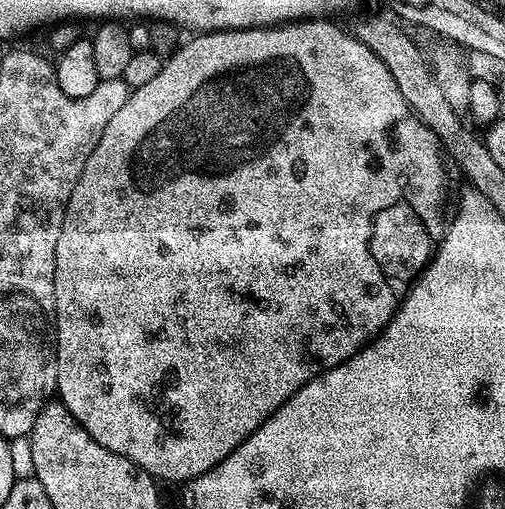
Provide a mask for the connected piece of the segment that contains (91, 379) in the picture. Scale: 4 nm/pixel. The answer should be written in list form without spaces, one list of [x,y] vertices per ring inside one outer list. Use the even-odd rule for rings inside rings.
[[[313,17],[313,18],[310,18],[310,19],[301,19],[301,20],[299,20],[299,21],[289,21],[289,22],[286,22],[286,23],[281,23],[281,24],[279,24],[279,25],[265,25],[265,26],[263,26],[263,27],[244,27],[244,28],[242,28],[242,30],[240,30],[240,31],[206,31],[206,32],[203,32],[203,33],[196,33],[196,34],[193,34],[193,35],[192,35],[192,36],[191,36],[191,38],[192,38],[192,40],[190,40],[190,41],[189,41],[189,43],[188,43],[188,40],[187,40],[187,41],[184,41],[184,42],[181,42],[181,44],[180,44],[180,46],[179,46],[179,47],[177,47],[177,48],[176,48],[176,50],[175,50],[175,51],[173,51],[173,52],[172,52],[172,54],[171,54],[171,55],[169,55],[169,56],[167,56],[167,58],[165,58],[165,59],[164,59],[164,64],[163,64],[163,65],[162,65],[162,70],[161,70],[161,71],[159,71],[159,72],[158,72],[158,74],[157,74],[157,75],[156,75],[156,76],[155,76],[155,77],[154,77],[154,78],[153,78],[153,79],[151,79],[151,80],[150,80],[150,81],[149,81],[149,82],[148,82],[148,83],[147,83],[147,84],[146,84],[146,85],[142,85],[142,86],[141,86],[141,87],[137,87],[137,88],[135,88],[135,90],[133,90],[133,91],[132,91],[132,92],[131,92],[131,94],[129,94],[129,97],[128,97],[128,100],[127,100],[127,101],[126,101],[126,105],[122,105],[122,109],[118,109],[118,113],[114,113],[114,118],[112,118],[112,120],[111,120],[111,121],[110,121],[110,125],[106,125],[106,130],[105,130],[105,131],[103,131],[103,133],[102,133],[102,137],[101,137],[101,139],[99,139],[99,140],[98,140],[98,145],[94,145],[94,153],[90,153],[90,157],[89,157],[89,158],[88,158],[88,160],[87,160],[87,161],[86,161],[86,169],[82,169],[82,177],[78,177],[78,185],[74,185],[74,193],[70,193],[70,201],[69,201],[69,202],[68,202],[68,204],[67,204],[67,205],[66,205],[66,213],[65,213],[65,214],[64,214],[64,220],[63,220],[63,221],[62,221],[62,233],[58,233],[58,249],[57,249],[57,250],[56,250],[56,268],[55,268],[55,269],[54,269],[54,297],[55,297],[55,298],[56,298],[56,360],[57,360],[57,361],[58,361],[58,369],[59,369],[59,373],[58,373],[58,381],[57,381],[57,382],[56,382],[56,386],[57,386],[57,396],[58,396],[58,397],[59,397],[59,400],[60,400],[60,401],[61,401],[61,403],[63,403],[63,404],[64,404],[64,407],[65,407],[65,408],[67,408],[67,410],[68,410],[68,411],[69,411],[69,412],[70,412],[70,414],[71,414],[71,415],[72,415],[72,416],[74,416],[74,418],[75,418],[75,419],[76,419],[76,420],[77,420],[77,421],[79,421],[79,423],[80,423],[80,427],[82,427],[82,428],[85,428],[85,429],[86,429],[86,433],[87,433],[87,434],[88,434],[88,436],[89,436],[89,437],[91,437],[91,439],[93,439],[93,440],[94,440],[94,441],[98,441],[98,445],[102,445],[102,446],[103,446],[103,447],[105,447],[105,448],[106,448],[106,449],[110,449],[110,450],[111,450],[111,451],[113,451],[113,452],[114,452],[114,453],[118,453],[118,454],[119,454],[119,455],[121,455],[121,456],[122,456],[122,457],[126,457],[126,458],[127,458],[127,459],[128,459],[128,460],[129,460],[129,461],[130,461],[130,462],[132,462],[132,464],[134,464],[134,465],[135,465],[135,467],[139,467],[139,468],[140,468],[140,470],[141,470],[141,471],[149,471],[149,472],[150,472],[150,473],[151,473],[151,475],[152,475],[152,477],[153,477],[153,479],[155,479],[155,480],[157,480],[157,481],[163,481],[163,479],[169,479],[169,481],[170,481],[170,482],[172,482],[172,483],[184,483],[184,482],[185,482],[185,483],[184,483],[184,484],[187,484],[187,483],[188,483],[188,482],[189,482],[189,481],[191,481],[191,480],[193,480],[193,479],[196,479],[196,478],[198,478],[198,476],[199,476],[199,475],[201,475],[201,474],[202,474],[202,473],[206,473],[206,472],[207,472],[207,471],[209,471],[209,470],[210,470],[210,469],[214,469],[214,468],[215,468],[215,467],[217,467],[217,465],[218,465],[218,464],[219,464],[219,463],[221,463],[221,462],[222,462],[222,461],[223,461],[223,459],[225,459],[225,457],[226,457],[226,456],[228,456],[228,455],[229,455],[229,453],[230,453],[230,452],[231,452],[231,451],[232,451],[232,450],[234,450],[234,449],[235,449],[235,448],[236,448],[236,447],[237,447],[237,446],[238,446],[238,445],[242,445],[242,441],[246,441],[246,437],[250,437],[250,433],[254,433],[254,429],[258,429],[258,428],[259,428],[259,427],[260,427],[260,426],[261,426],[261,425],[262,425],[262,421],[266,421],[266,420],[267,420],[267,419],[269,419],[269,418],[270,418],[270,417],[271,417],[271,416],[272,416],[272,414],[273,414],[273,413],[274,413],[274,412],[275,412],[275,411],[277,411],[277,409],[278,409],[278,408],[279,408],[279,407],[280,407],[280,406],[282,406],[282,404],[284,404],[284,402],[285,402],[285,401],[287,401],[287,400],[288,400],[288,399],[289,399],[289,398],[290,398],[290,396],[291,396],[291,395],[293,395],[293,394],[294,394],[294,393],[298,393],[298,389],[302,389],[302,385],[306,385],[306,384],[307,384],[307,383],[308,383],[308,382],[309,382],[309,381],[311,381],[311,379],[312,379],[312,377],[313,377],[313,375],[321,375],[321,373],[322,373],[322,372],[324,372],[324,371],[329,371],[329,370],[330,370],[330,369],[334,369],[334,368],[335,368],[335,367],[337,367],[337,366],[338,366],[338,365],[342,365],[342,364],[343,364],[343,363],[344,363],[344,362],[346,362],[346,360],[347,360],[347,359],[349,359],[349,358],[350,358],[350,357],[354,357],[354,353],[358,353],[358,352],[359,352],[359,351],[360,351],[360,349],[361,349],[361,347],[363,347],[363,346],[364,346],[364,344],[365,344],[365,343],[367,343],[367,342],[369,342],[369,341],[371,341],[371,340],[373,340],[373,339],[375,339],[375,338],[376,338],[376,336],[377,336],[377,335],[379,335],[379,334],[380,334],[380,332],[381,332],[381,331],[383,331],[383,329],[384,329],[384,326],[386,326],[386,325],[387,325],[387,323],[389,323],[389,322],[390,322],[390,321],[391,321],[391,319],[392,319],[392,318],[394,318],[394,317],[395,317],[395,315],[396,315],[396,310],[398,310],[398,308],[399,308],[399,307],[400,307],[400,305],[401,305],[401,303],[403,303],[403,301],[404,301],[404,299],[405,299],[405,297],[406,297],[406,296],[407,296],[407,295],[408,295],[408,293],[409,293],[409,291],[411,291],[411,290],[412,290],[412,285],[413,285],[413,283],[415,283],[415,282],[416,282],[416,280],[417,280],[417,278],[418,278],[418,276],[419,276],[419,274],[420,274],[420,272],[421,272],[421,271],[423,271],[423,270],[424,270],[424,268],[425,268],[425,267],[427,267],[427,266],[428,266],[428,264],[429,264],[429,262],[430,262],[430,260],[431,260],[431,258],[432,258],[432,256],[433,256],[433,255],[435,255],[435,253],[436,253],[436,248],[437,248],[437,247],[439,247],[439,245],[440,245],[440,241],[441,241],[441,239],[443,239],[443,238],[444,238],[444,233],[445,233],[445,230],[446,230],[446,218],[445,218],[445,219],[444,219],[444,163],[445,163],[445,164],[446,164],[446,159],[445,159],[445,156],[444,156],[444,155],[443,155],[443,154],[442,154],[442,148],[441,148],[441,145],[440,145],[440,142],[439,142],[439,141],[438,141],[438,137],[437,137],[437,136],[436,136],[436,135],[435,135],[435,133],[434,133],[434,132],[432,132],[432,130],[430,130],[430,128],[429,128],[429,127],[427,127],[427,126],[426,126],[426,125],[425,125],[425,124],[424,124],[424,122],[423,122],[423,121],[421,121],[421,119],[419,119],[419,118],[418,118],[418,117],[417,117],[417,116],[416,116],[416,115],[415,115],[415,113],[414,113],[414,112],[413,112],[413,111],[412,111],[412,110],[411,110],[411,109],[410,109],[410,105],[406,105],[406,97],[402,97],[402,93],[401,93],[401,91],[399,91],[399,90],[398,90],[398,84],[397,84],[397,83],[396,83],[396,82],[394,82],[394,77],[390,77],[390,69],[386,69],[386,65],[382,65],[382,61],[378,61],[378,57],[374,57],[374,53],[370,53],[370,49],[366,49],[366,45],[362,45],[362,41],[358,41],[358,40],[357,40],[357,39],[356,39],[356,36],[355,36],[355,35],[353,35],[353,34],[351,34],[351,33],[349,33],[349,32],[348,32],[348,31],[347,31],[347,30],[345,30],[345,28],[344,28],[344,31],[345,31],[345,32],[344,32],[344,31],[343,31],[343,29],[342,29],[342,28],[340,28],[340,27],[339,27],[339,25],[338,25],[338,24],[336,24],[336,23],[327,23],[327,21],[326,21],[326,20],[327,20],[327,18],[324,18],[324,17]]]

